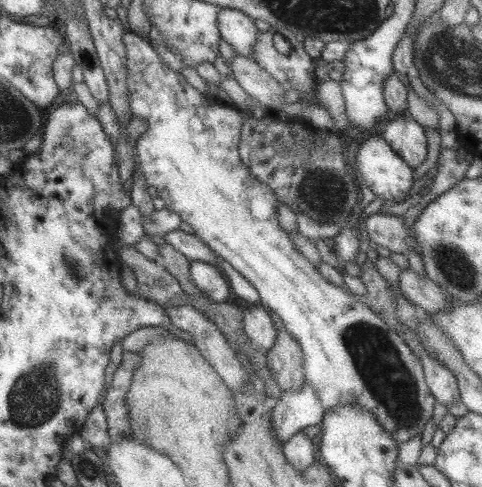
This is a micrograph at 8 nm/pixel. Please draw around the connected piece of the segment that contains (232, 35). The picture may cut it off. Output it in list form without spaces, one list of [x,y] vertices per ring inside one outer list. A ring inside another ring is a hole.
[[[221,8],[217,15],[220,38],[233,47],[234,55],[253,59],[253,44],[258,30],[245,13],[232,8]]]

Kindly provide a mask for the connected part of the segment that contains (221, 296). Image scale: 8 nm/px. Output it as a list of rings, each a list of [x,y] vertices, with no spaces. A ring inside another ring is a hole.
[[[191,261],[190,278],[202,296],[213,305],[225,303],[228,299],[229,286],[215,266],[202,262]]]

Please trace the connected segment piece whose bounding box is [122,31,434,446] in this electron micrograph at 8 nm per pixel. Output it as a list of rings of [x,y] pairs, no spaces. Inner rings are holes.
[[[132,31],[124,32],[122,35],[122,42],[126,50],[125,58],[125,82],[127,84],[127,102],[129,102],[129,112],[132,118],[143,118],[147,122],[147,129],[136,140],[136,156],[139,162],[139,170],[143,174],[146,186],[153,186],[158,192],[158,196],[163,199],[165,207],[178,214],[185,224],[189,224],[195,232],[196,238],[199,238],[209,249],[216,255],[221,256],[246,282],[257,291],[260,306],[266,307],[268,311],[273,311],[281,320],[282,328],[297,341],[297,345],[301,347],[301,362],[304,373],[304,381],[307,382],[313,391],[317,393],[319,401],[321,401],[321,409],[323,414],[329,409],[333,409],[343,405],[361,405],[361,409],[369,411],[369,414],[375,417],[375,421],[385,429],[385,432],[391,433],[395,445],[398,446],[401,442],[413,438],[413,436],[421,436],[421,432],[427,421],[431,420],[433,412],[434,398],[428,390],[424,382],[424,373],[422,372],[422,364],[419,357],[415,355],[411,349],[403,342],[403,338],[395,333],[379,316],[375,315],[367,306],[355,300],[346,294],[343,288],[330,284],[325,281],[301,254],[296,252],[292,243],[288,240],[287,232],[285,232],[277,222],[276,212],[279,204],[276,196],[271,192],[267,185],[258,181],[257,178],[247,170],[247,167],[241,162],[238,154],[238,144],[240,143],[240,132],[242,129],[243,118],[241,118],[241,111],[232,105],[217,102],[210,98],[205,93],[197,91],[192,88],[181,73],[177,73],[167,67],[167,64],[161,61],[157,52],[151,47],[147,39],[139,38],[137,34]]]

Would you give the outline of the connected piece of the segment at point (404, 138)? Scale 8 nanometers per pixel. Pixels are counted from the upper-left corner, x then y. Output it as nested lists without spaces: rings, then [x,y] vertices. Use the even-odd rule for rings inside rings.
[[[407,114],[388,120],[381,134],[391,150],[412,169],[417,168],[427,154],[425,129]]]

